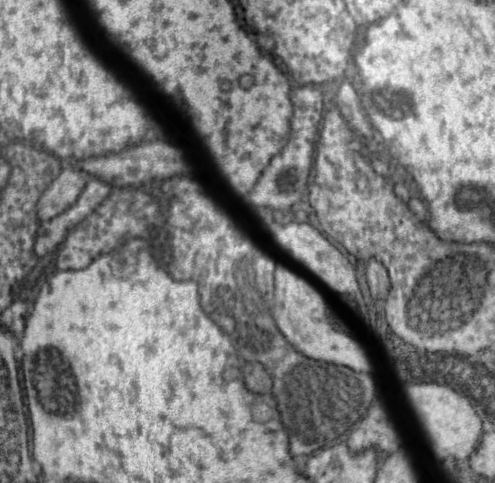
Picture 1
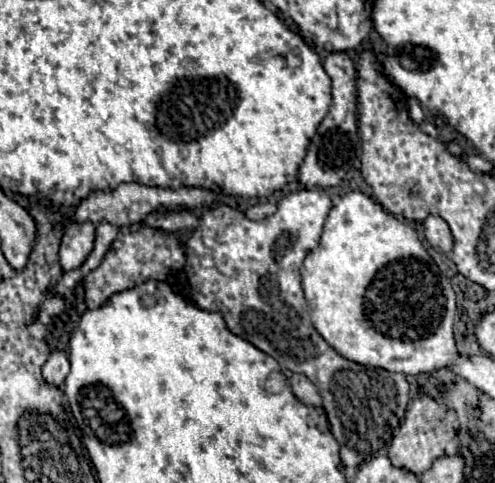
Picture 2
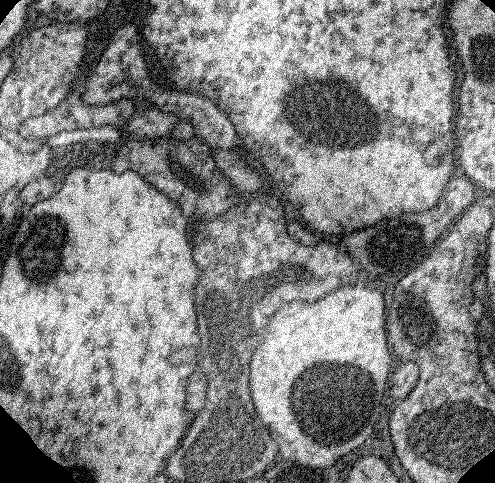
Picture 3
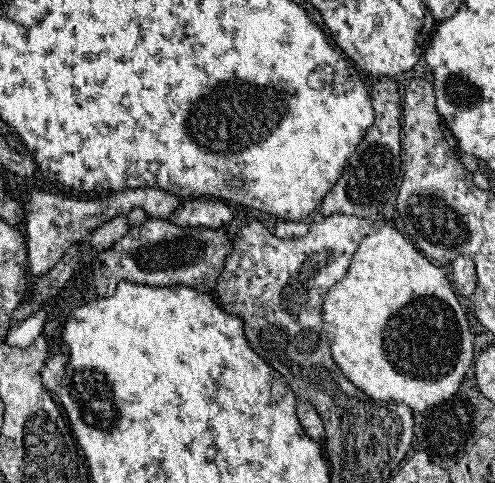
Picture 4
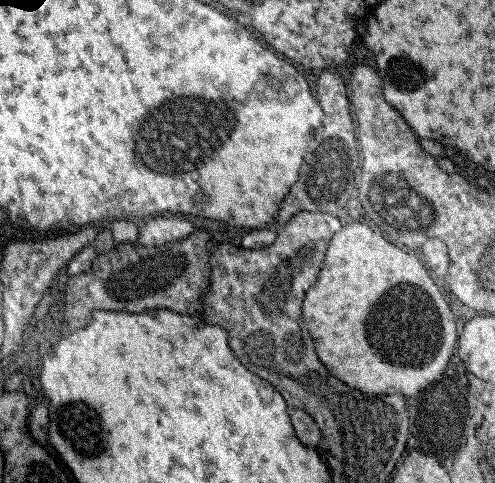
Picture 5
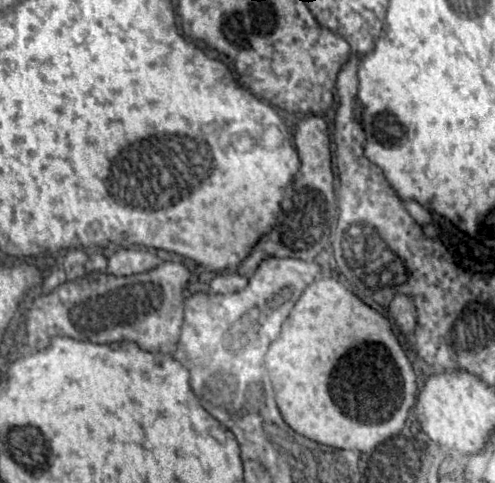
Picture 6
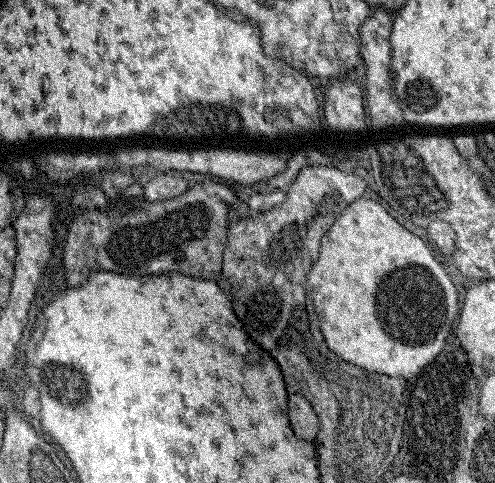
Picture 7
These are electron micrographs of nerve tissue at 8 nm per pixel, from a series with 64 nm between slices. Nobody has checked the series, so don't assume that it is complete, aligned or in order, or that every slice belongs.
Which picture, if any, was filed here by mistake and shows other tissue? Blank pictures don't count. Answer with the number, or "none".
none

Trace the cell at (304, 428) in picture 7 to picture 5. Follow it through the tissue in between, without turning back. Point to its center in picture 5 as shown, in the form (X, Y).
(306, 427)

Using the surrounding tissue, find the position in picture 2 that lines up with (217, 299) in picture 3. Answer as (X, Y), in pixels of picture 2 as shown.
(252, 317)

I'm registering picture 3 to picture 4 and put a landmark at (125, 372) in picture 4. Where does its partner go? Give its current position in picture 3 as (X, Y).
(81, 239)

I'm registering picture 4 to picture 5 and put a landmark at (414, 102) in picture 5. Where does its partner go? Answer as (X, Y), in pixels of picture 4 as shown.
(465, 119)

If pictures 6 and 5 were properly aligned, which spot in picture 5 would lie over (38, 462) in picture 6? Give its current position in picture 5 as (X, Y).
(85, 435)

